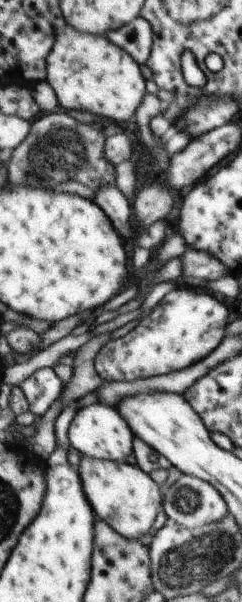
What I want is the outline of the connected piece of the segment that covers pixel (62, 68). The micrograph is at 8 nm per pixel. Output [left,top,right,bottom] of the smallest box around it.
[46,25,146,124]

